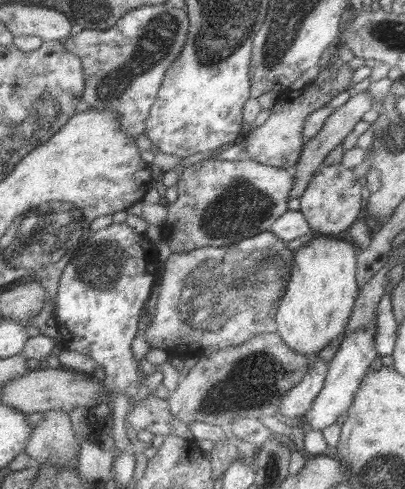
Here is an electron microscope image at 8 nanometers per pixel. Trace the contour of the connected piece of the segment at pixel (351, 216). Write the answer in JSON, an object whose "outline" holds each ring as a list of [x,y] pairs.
{"outline":[[[341,163],[321,165],[309,179],[305,191],[299,196],[298,211],[313,233],[333,235],[333,233],[345,231],[357,221],[357,215],[364,204],[361,199],[363,189],[351,169],[345,169]]]}

